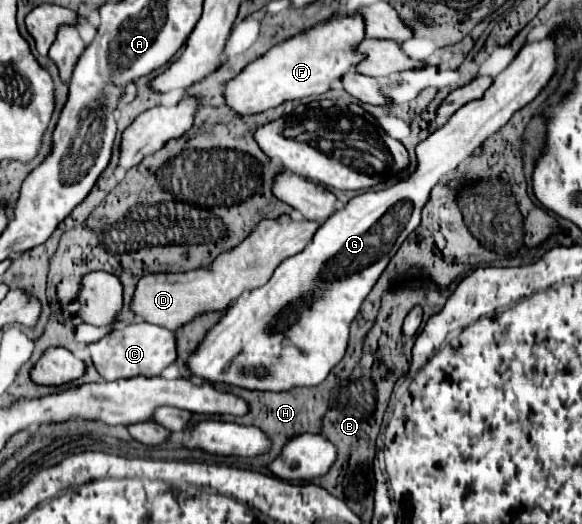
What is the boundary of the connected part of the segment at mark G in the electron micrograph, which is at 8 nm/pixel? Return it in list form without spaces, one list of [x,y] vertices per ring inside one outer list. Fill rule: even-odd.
[[[551,37],[527,43],[511,61],[511,65],[495,77],[495,81],[481,99],[465,103],[451,115],[445,125],[435,129],[425,141],[417,145],[417,165],[407,177],[385,189],[365,191],[353,197],[343,209],[333,213],[319,227],[313,241],[301,253],[283,259],[283,263],[275,269],[275,273],[263,287],[253,289],[247,297],[241,295],[235,305],[229,307],[221,323],[215,325],[205,337],[205,341],[199,345],[199,349],[191,357],[187,357],[191,373],[209,381],[225,381],[229,385],[259,391],[285,391],[291,387],[319,385],[329,375],[329,371],[343,359],[349,339],[349,323],[355,319],[363,299],[387,267],[389,259],[397,253],[401,243],[413,231],[415,225],[409,225],[409,219],[421,217],[421,209],[429,201],[431,189],[447,171],[457,169],[459,163],[463,163],[499,127],[503,127],[517,109],[525,107],[539,95],[539,91],[547,85],[555,71],[553,51],[555,43]]]

